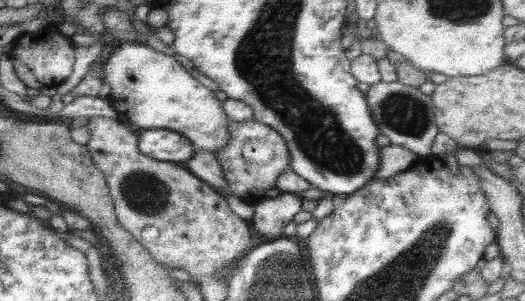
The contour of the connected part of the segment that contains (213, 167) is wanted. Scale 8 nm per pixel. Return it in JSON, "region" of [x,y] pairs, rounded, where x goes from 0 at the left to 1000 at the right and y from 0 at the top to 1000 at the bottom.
{"region":[[[370,488],[364,525],[343,545],[368,585],[373,585],[390,605],[394,618],[404,621],[408,635],[417,641],[429,638],[429,598],[425,598],[425,571],[417,551],[406,508],[396,508]]]}

